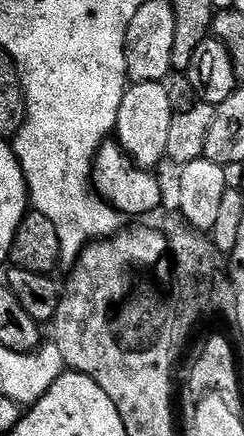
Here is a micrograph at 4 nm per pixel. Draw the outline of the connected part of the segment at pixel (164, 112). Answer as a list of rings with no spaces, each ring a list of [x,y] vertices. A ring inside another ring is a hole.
[[[136,82],[128,85],[123,92],[115,120],[113,134],[119,147],[130,156],[136,166],[145,170],[154,171],[155,165],[159,161],[162,163],[167,157],[173,107],[171,94],[165,87],[163,82]]]

